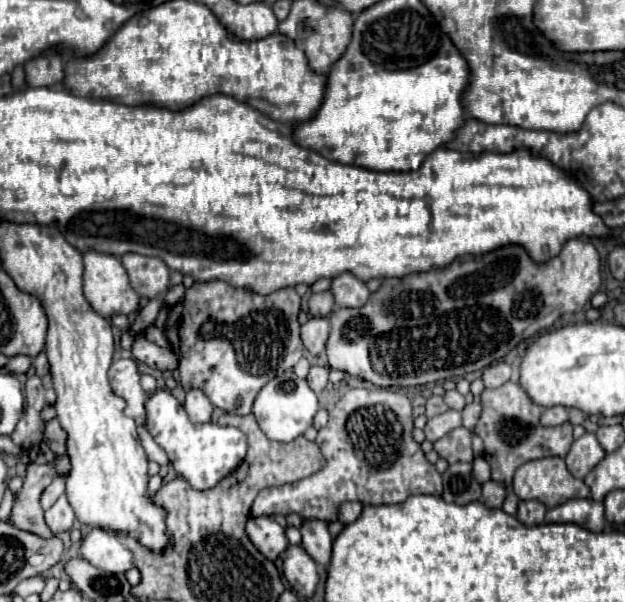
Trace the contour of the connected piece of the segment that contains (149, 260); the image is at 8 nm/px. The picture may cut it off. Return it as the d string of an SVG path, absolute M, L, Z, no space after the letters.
M127 253L121 263L129 275L131 287L145 299L165 295L169 289L169 269L159 257L145 257Z

